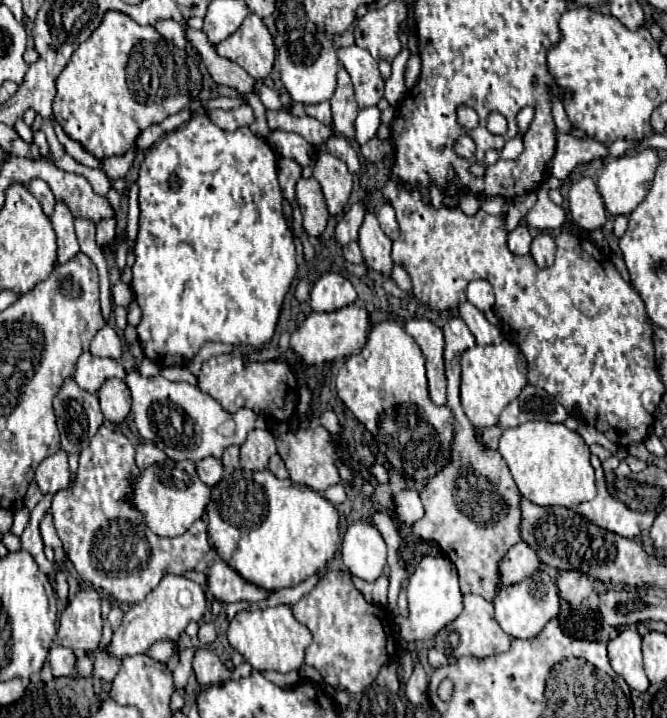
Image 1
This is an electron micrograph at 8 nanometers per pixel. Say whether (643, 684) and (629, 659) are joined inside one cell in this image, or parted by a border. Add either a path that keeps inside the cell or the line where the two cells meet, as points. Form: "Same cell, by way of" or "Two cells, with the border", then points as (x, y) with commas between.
Same cell, by way of (630, 672)

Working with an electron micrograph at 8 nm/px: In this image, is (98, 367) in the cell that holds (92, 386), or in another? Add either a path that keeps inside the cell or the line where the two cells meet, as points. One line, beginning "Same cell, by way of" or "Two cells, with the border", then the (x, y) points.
Same cell, by way of (92, 377)

